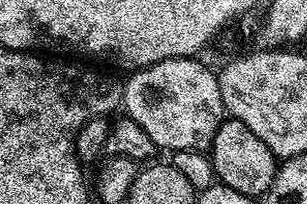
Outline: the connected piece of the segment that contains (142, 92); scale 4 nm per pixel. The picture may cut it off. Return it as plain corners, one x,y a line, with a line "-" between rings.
177,56
168,58
164,62
156,62
147,68
139,68
125,77
122,90
122,102
124,112
129,119
135,120
140,126
144,126
144,134
152,138
155,149
167,148
170,154
180,150
192,150
193,152
206,152
220,123
220,114
226,112
224,102
220,98
220,82
218,72
210,69
208,65
201,64
201,59
189,56

